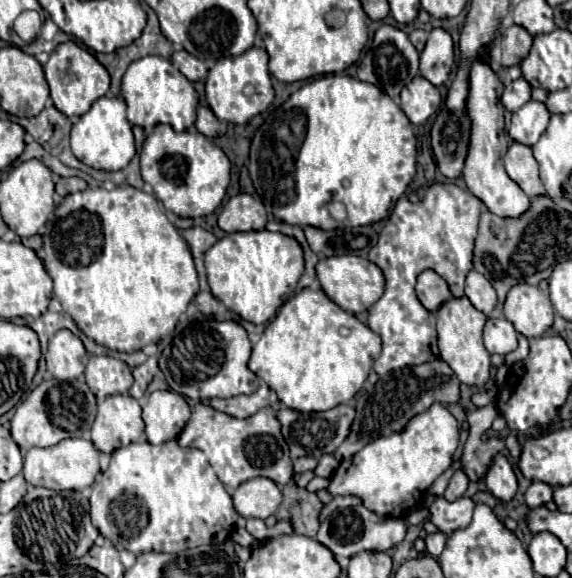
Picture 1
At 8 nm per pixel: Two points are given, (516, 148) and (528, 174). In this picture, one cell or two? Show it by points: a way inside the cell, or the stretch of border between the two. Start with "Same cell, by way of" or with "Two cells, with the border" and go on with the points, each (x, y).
Same cell, by way of (516, 161)

